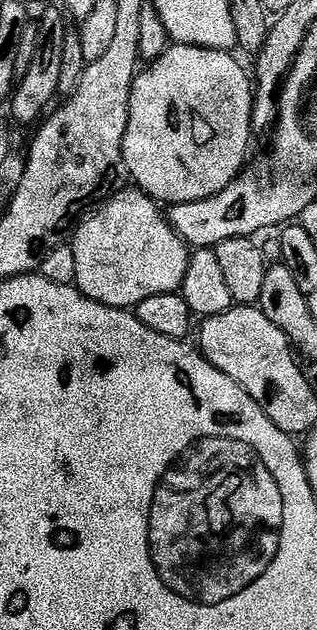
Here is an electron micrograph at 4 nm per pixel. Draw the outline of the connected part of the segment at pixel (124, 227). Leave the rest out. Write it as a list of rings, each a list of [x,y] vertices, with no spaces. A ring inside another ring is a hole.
[[[124,188],[102,207],[96,208],[91,216],[74,230],[73,240],[70,242],[73,256],[77,258],[75,288],[97,303],[128,311],[145,303],[145,299],[150,299],[152,295],[179,293],[191,258],[187,242],[179,238],[164,210],[147,194],[139,192],[138,188],[130,188]]]

